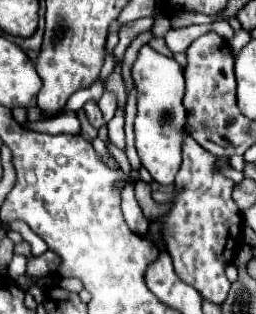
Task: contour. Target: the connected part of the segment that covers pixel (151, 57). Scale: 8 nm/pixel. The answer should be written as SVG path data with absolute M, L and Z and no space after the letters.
M149 45L139 49L133 65L133 81L137 85L137 117L135 117L135 145L141 165L151 173L153 181L161 185L171 185L181 165L181 139L185 133L185 109L183 93L185 79L183 69L173 57L161 55Z

